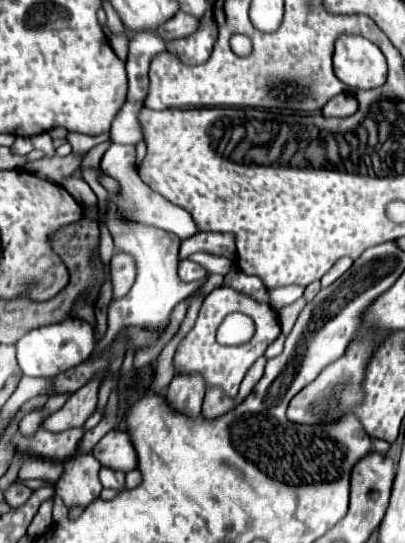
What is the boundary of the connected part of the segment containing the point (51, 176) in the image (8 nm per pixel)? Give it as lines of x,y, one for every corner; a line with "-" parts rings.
70,154
66,158
60,158
60,156
48,158
48,156
44,156
44,158
34,160
28,166
24,166
24,170
30,170
32,174
36,172
38,176
42,176
50,182
62,184
62,178
70,176
80,166
80,160
82,160
82,156
76,156
76,154

